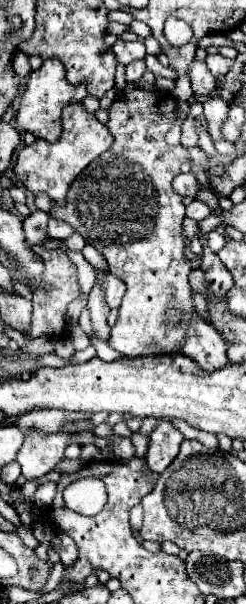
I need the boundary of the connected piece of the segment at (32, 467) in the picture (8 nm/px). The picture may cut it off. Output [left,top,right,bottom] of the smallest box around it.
[16,428,97,480]

